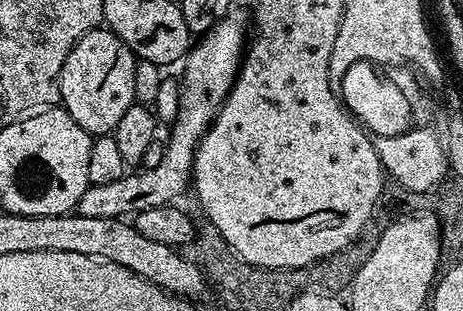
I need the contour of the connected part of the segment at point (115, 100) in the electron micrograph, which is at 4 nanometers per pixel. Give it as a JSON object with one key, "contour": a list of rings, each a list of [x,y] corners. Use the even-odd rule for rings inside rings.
{"contour":[[[110,29],[90,30],[89,33],[81,35],[59,73],[59,100],[62,109],[67,110],[69,116],[73,116],[73,120],[77,120],[81,128],[85,128],[85,132],[93,136],[110,135],[117,128],[121,116],[125,116],[127,109],[136,101],[134,90],[136,63],[137,59],[131,49],[116,34],[111,33]]]}

